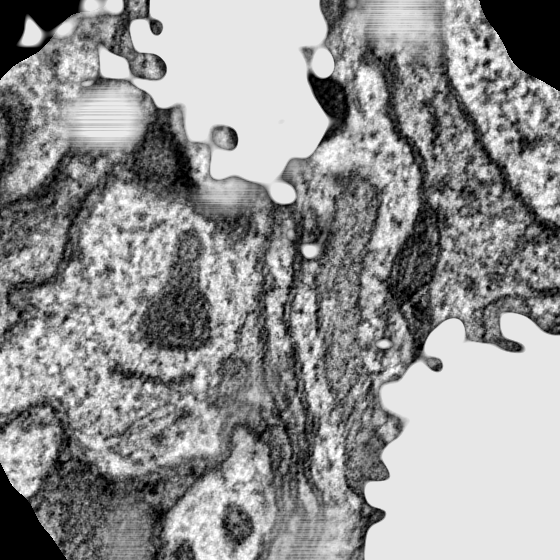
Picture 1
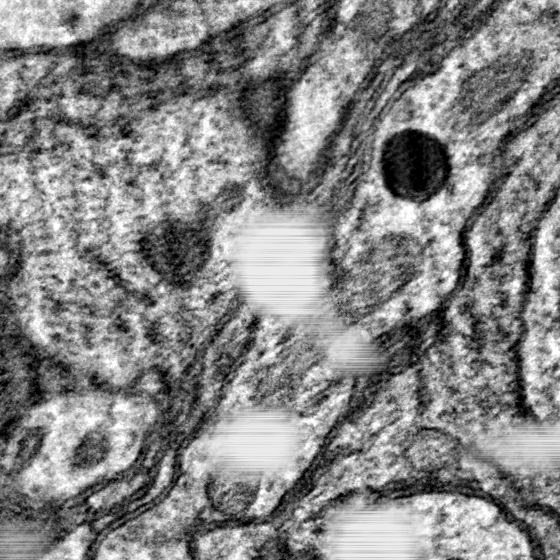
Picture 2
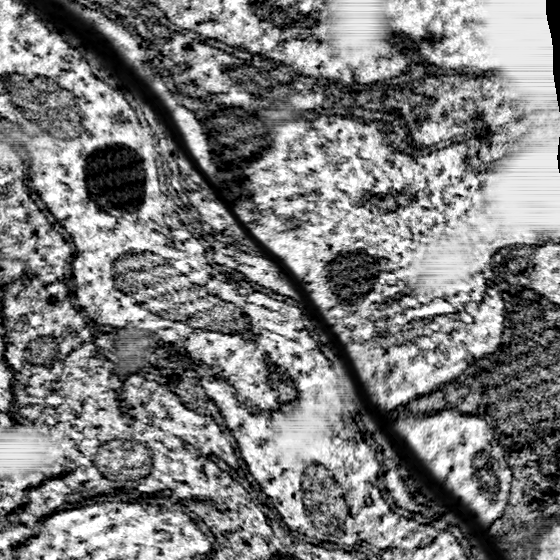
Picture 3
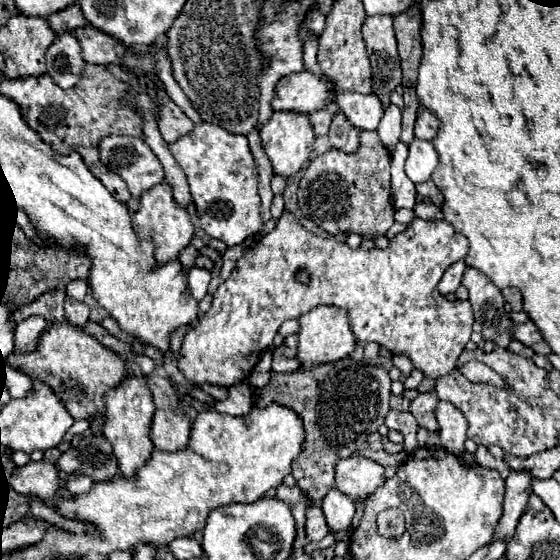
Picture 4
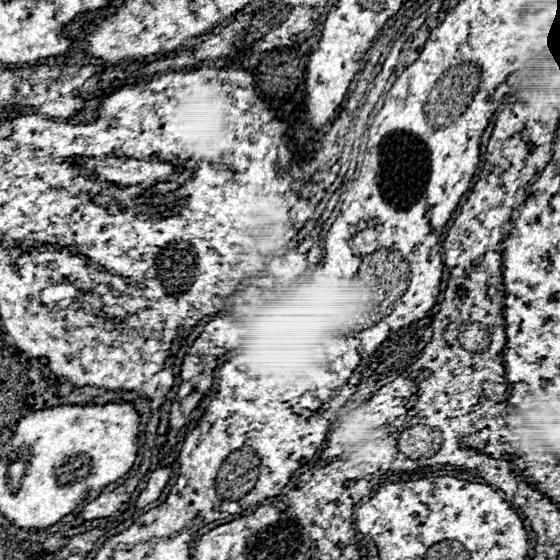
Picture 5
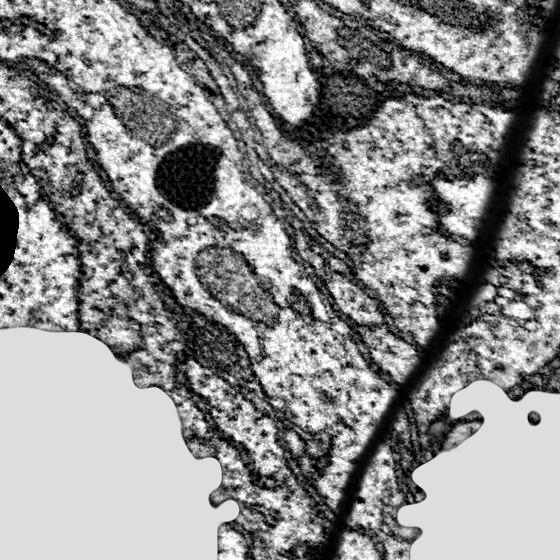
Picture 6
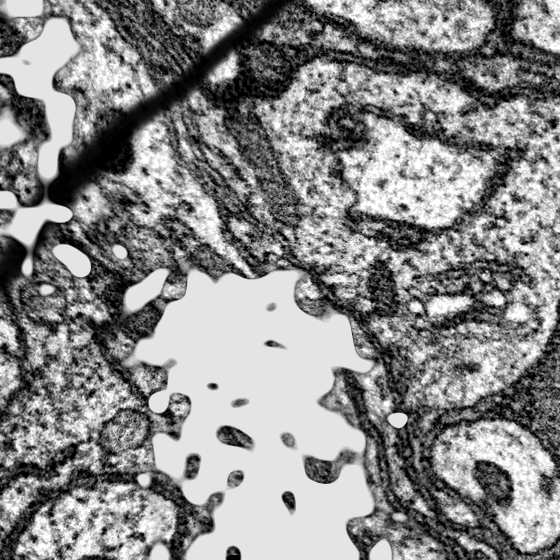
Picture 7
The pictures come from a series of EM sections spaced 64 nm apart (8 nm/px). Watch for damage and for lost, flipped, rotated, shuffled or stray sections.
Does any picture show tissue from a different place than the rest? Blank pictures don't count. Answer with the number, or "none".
4

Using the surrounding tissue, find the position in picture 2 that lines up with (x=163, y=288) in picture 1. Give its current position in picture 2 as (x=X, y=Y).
(x=183, y=214)

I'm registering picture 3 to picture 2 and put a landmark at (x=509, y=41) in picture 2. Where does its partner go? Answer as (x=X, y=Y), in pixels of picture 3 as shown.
(x=15, y=49)

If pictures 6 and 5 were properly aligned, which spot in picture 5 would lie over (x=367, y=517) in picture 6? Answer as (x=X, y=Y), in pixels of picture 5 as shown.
(x=207, y=511)

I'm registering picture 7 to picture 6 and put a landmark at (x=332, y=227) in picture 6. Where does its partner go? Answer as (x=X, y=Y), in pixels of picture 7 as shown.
(x=265, y=211)

